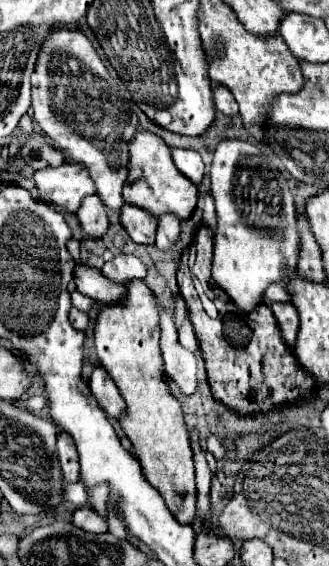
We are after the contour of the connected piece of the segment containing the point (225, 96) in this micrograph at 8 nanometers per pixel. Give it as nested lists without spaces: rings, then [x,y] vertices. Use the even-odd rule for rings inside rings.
[[[218,85],[218,87],[214,89],[214,103],[216,103],[216,109],[218,109],[220,113],[224,113],[226,117],[238,115],[238,103],[236,103],[236,99],[234,99],[232,93],[230,93],[226,87],[222,87],[222,85]]]

